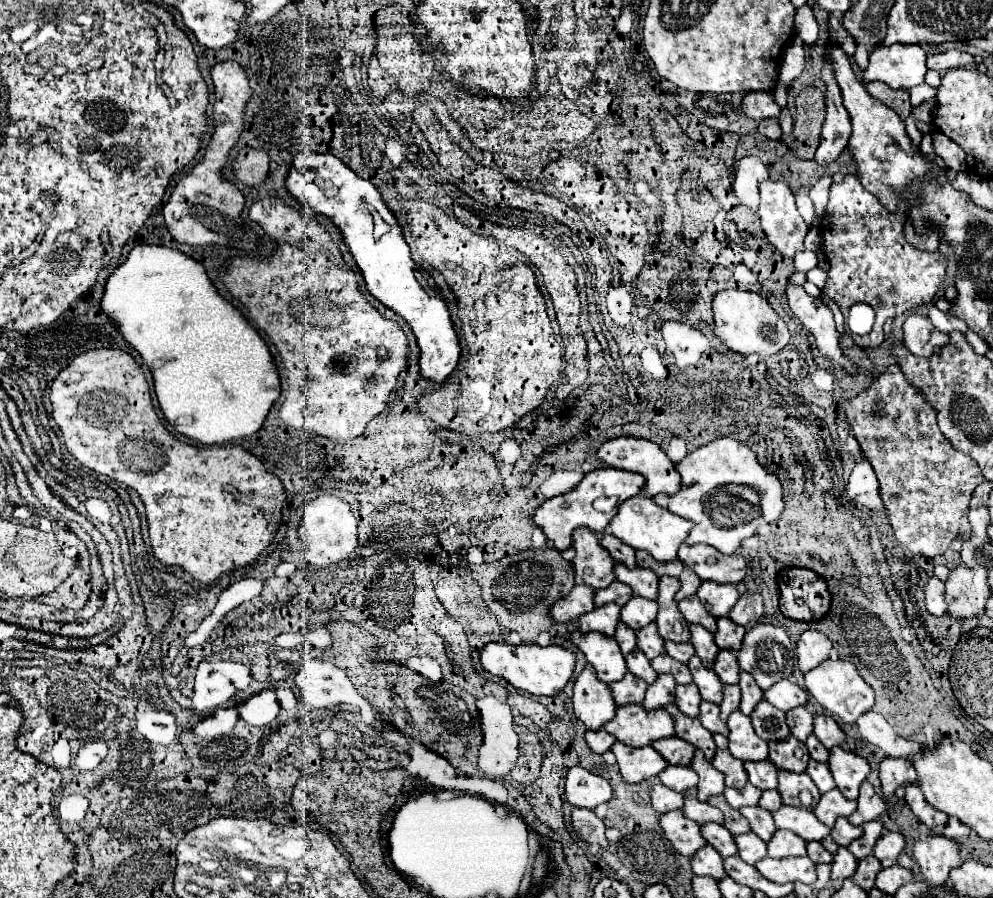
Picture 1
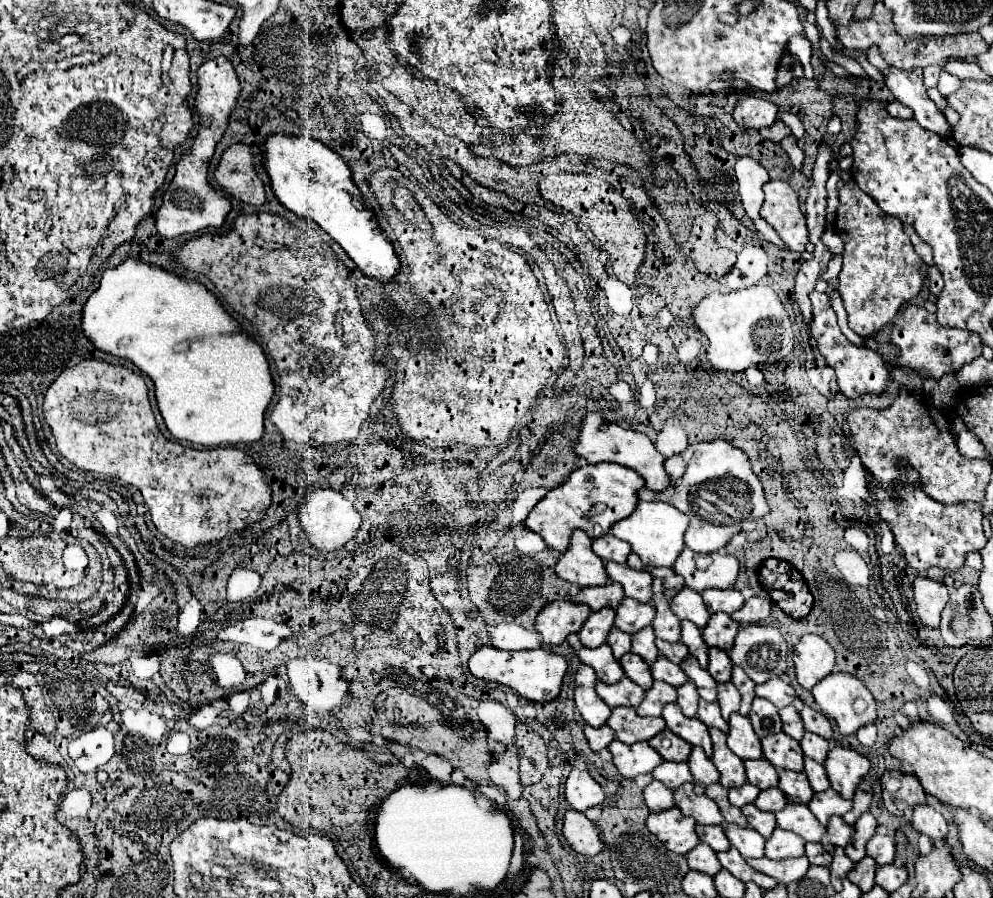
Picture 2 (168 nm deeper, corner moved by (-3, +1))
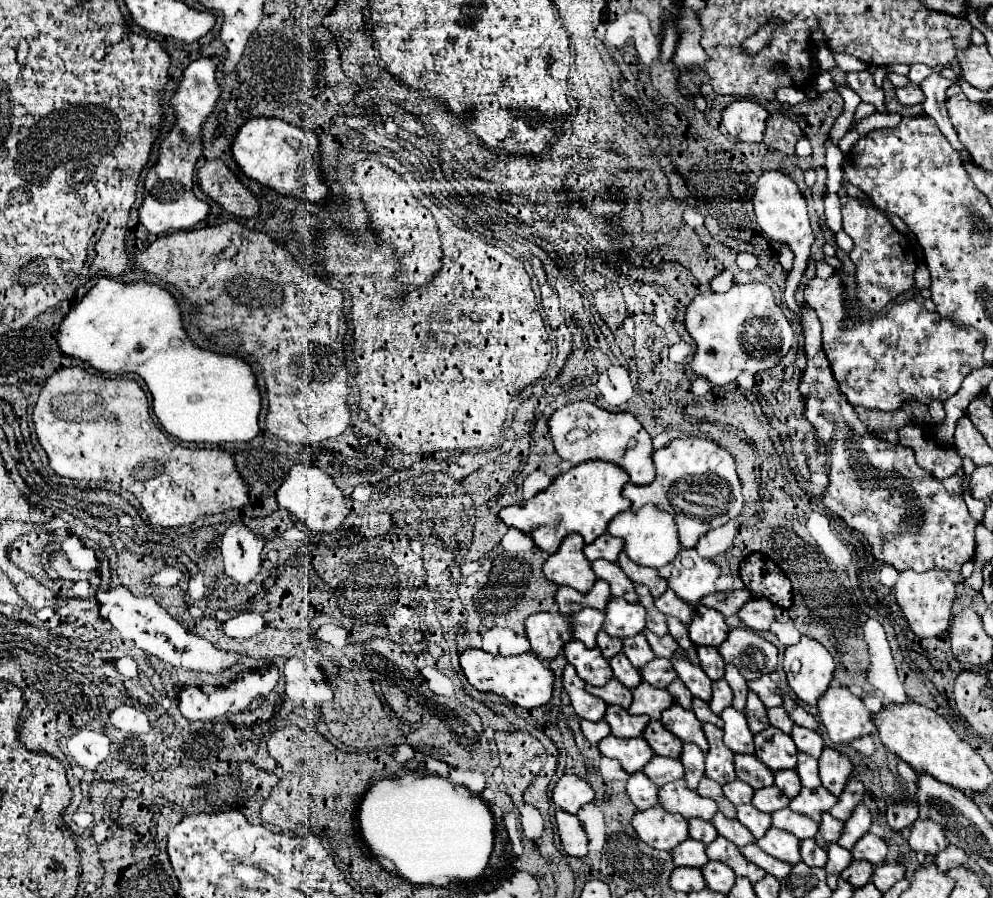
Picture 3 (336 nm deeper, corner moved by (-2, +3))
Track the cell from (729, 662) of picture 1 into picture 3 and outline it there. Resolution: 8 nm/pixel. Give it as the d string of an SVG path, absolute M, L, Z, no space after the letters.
M698 646L696 652L698 652L700 666L710 680L724 678L724 660L714 646Z

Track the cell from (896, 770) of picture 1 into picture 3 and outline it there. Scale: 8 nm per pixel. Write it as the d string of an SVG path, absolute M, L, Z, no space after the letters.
M898 802L898 804L890 804L888 812L888 826L894 832L900 832L904 828L910 828L916 820L918 820L918 806L912 802Z

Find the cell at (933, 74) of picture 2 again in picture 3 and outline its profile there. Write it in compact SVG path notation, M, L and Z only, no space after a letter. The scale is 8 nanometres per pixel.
M934 72L926 80L922 80L920 88L926 94L926 102L922 106L924 106L924 112L938 122L940 132L948 138L948 142L954 146L954 150L968 152L966 146L958 140L958 134L956 134L956 130L948 118L948 112L946 112L946 88L950 84L952 84L952 80L942 78L938 72Z

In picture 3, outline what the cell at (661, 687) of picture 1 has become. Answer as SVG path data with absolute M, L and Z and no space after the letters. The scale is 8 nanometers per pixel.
M640 682L632 690L632 704L628 708L630 714L646 714L652 720L660 720L660 714L672 706L672 696L662 688L650 688L650 684Z

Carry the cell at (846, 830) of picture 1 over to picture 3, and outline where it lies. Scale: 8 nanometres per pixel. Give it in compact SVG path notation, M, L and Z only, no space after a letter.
M828 812L822 814L822 822L820 822L820 834L826 842L838 842L840 834L842 834L842 828L844 828L844 822L842 820L836 820L834 816L830 816Z

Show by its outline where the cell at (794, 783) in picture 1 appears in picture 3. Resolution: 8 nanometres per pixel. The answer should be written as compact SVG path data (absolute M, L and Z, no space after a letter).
M778 770L774 774L774 784L788 796L788 798L794 798L798 796L800 792L800 780L798 780L798 774L794 770Z

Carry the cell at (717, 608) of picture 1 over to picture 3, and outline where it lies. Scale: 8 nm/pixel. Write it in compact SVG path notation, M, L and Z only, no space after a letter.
M742 588L742 590L716 592L716 594L704 596L704 598L700 600L700 604L718 610L718 612L724 614L724 616L732 616L732 614L736 614L750 598L752 598L752 594L750 594L746 588Z

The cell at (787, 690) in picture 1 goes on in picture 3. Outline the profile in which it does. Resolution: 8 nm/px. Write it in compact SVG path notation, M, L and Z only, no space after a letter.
M768 674L756 678L756 680L750 680L748 682L748 688L752 692L756 692L760 696L760 700L764 702L764 706L780 706L782 704L782 698L780 698L780 688L776 682L770 680Z

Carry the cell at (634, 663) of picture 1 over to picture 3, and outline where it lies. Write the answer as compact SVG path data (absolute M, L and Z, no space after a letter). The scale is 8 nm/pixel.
M620 652L620 654L616 654L612 660L610 660L610 668L612 668L612 672L614 672L614 678L616 680L620 680L626 688L636 688L640 682L642 682L642 678L640 678L640 672L626 660L626 656Z

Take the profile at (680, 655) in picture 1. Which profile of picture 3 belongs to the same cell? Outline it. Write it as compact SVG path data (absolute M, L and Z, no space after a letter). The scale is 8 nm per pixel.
M644 628L642 632L644 632L650 648L654 650L654 654L656 654L658 658L670 658L670 656L678 650L678 644L676 644L676 640L674 640L670 634L666 634L666 636L656 636L656 634L652 634L652 632L646 630L646 628Z

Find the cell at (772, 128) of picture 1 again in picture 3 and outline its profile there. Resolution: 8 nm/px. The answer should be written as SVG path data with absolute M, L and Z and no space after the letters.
M778 112L776 114L770 114L764 142L772 150L778 150L782 154L794 154L796 142L800 138L804 138L804 136L806 136L804 130L794 120L790 120L788 116L778 114Z

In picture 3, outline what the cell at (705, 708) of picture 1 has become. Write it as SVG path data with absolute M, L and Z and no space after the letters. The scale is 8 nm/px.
M694 698L694 700L692 700L692 712L696 714L696 718L698 718L700 722L710 722L710 724L716 724L718 728L722 728L722 718L716 716L714 712L710 712L708 702L702 702L700 698Z

